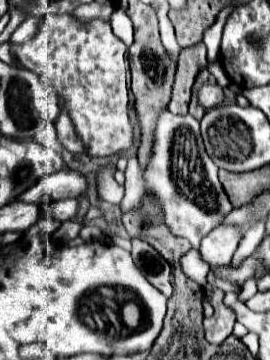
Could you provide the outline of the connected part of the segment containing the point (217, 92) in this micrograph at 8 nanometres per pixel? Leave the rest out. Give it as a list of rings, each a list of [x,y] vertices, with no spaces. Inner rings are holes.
[[[203,85],[197,93],[197,99],[199,99],[199,105],[205,111],[209,111],[209,109],[221,107],[225,103],[225,93],[223,93],[221,85]]]

